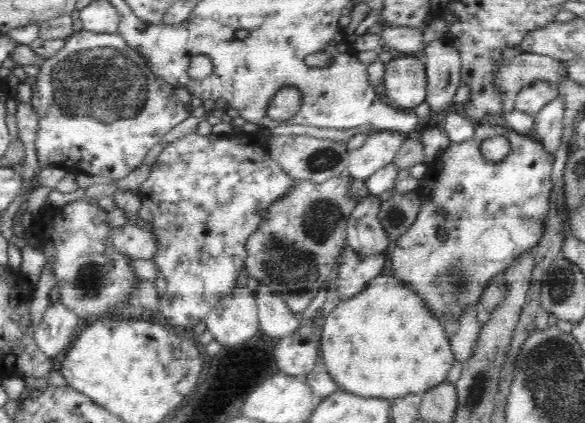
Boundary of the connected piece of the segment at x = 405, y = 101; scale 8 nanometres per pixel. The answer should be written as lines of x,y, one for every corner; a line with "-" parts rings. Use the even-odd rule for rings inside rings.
418,54
399,57
385,64
386,95
399,110
413,110
427,97
425,57

